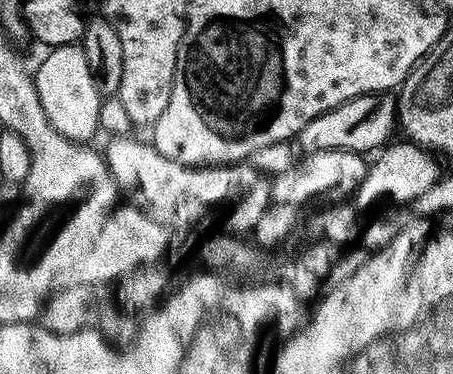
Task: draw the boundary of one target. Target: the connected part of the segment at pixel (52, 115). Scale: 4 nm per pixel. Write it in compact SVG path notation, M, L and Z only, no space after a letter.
M82 44L74 45L57 45L50 50L51 53L39 65L39 70L34 70L33 80L35 82L35 90L41 99L41 107L45 111L45 119L56 129L61 135L65 135L65 139L77 141L80 143L90 142L94 133L100 132L99 127L99 102L101 94L99 89L93 83L93 75L89 75L89 63L85 63L85 51Z

